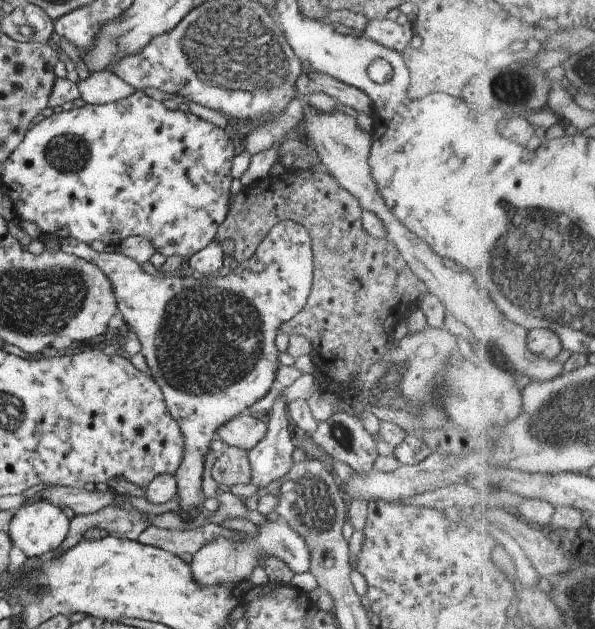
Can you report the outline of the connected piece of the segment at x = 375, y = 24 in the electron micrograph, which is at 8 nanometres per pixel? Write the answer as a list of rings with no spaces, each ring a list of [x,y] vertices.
[[[368,19],[362,32],[363,37],[400,54],[408,48],[413,34],[411,23],[400,26],[395,21],[385,19]]]

